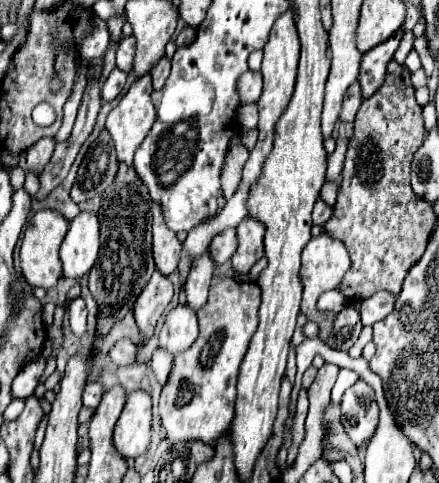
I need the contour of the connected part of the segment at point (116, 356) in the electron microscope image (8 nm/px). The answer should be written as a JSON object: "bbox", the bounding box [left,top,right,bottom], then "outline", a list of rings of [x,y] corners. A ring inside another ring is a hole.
{"bbox":[110,340,136,368],"outline":[[[120,340],[120,344],[116,344],[110,352],[112,362],[120,368],[120,366],[128,366],[134,362],[136,358],[136,346],[132,346],[132,342],[128,340]]]}

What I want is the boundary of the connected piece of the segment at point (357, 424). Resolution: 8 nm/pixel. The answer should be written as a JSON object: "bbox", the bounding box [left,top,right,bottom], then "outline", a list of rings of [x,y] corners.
{"bbox":[342,380,378,446],"outline":[[[358,380],[342,396],[342,426],[356,446],[364,446],[378,424],[378,404],[374,388]]]}

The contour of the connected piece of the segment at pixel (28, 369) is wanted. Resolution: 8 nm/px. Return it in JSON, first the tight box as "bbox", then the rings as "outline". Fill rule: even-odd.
{"bbox":[12,356,46,400],"outline":[[[38,356],[38,358],[32,360],[30,364],[26,364],[26,366],[18,372],[16,380],[12,382],[12,396],[14,396],[14,398],[20,398],[20,400],[32,396],[38,380],[40,380],[40,376],[42,376],[42,372],[44,372],[44,366],[46,366],[46,358],[42,358],[42,356]]]}

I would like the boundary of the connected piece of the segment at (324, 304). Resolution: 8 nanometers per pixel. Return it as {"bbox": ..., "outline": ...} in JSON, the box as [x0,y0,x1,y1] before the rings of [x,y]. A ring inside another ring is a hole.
{"bbox":[318,290,344,312],"outline":[[[332,290],[332,292],[326,292],[324,296],[320,296],[318,300],[318,308],[320,310],[334,310],[334,312],[340,312],[344,308],[344,296],[340,296],[340,292]]]}

